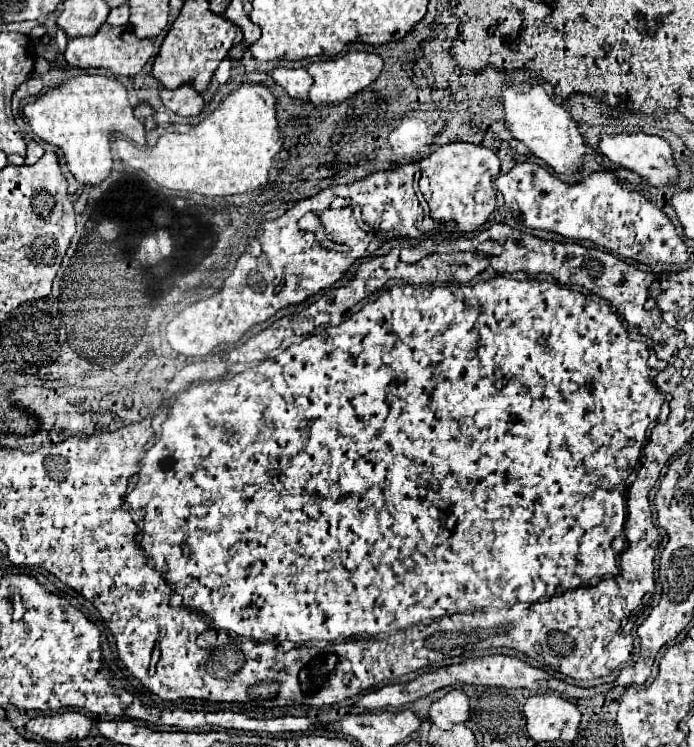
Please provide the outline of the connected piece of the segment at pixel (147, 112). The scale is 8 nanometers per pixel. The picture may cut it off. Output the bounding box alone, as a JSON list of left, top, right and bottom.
[135,104,155,130]

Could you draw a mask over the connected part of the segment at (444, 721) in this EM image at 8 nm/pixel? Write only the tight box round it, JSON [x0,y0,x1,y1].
[429,690,469,730]

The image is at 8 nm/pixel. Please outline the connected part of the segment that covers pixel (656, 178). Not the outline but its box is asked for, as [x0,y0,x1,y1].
[599,134,677,186]

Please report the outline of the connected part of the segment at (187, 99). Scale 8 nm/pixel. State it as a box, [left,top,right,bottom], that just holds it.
[159,86,205,116]

